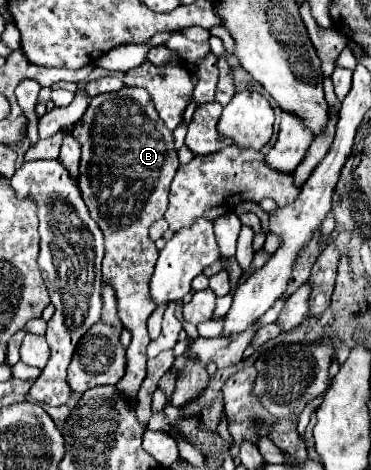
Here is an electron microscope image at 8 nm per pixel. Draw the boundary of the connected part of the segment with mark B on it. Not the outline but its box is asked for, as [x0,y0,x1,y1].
[73,88,179,394]

